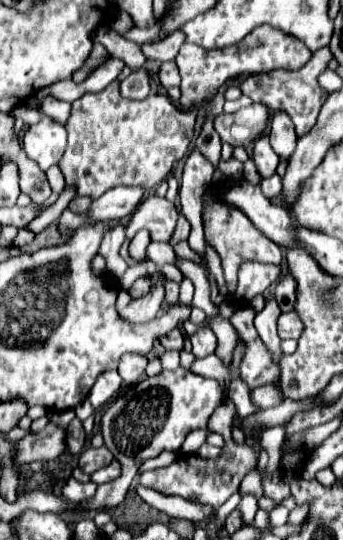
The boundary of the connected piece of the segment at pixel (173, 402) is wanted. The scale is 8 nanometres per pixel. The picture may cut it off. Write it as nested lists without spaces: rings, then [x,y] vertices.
[[[183,367],[175,371],[161,371],[159,375],[147,377],[119,393],[101,417],[101,431],[105,445],[121,463],[121,475],[111,483],[99,485],[95,497],[81,503],[73,515],[91,509],[117,507],[125,499],[139,465],[149,457],[157,457],[163,449],[179,451],[191,431],[207,427],[209,417],[221,403],[225,403],[225,399],[227,391],[215,379],[205,379]]]

